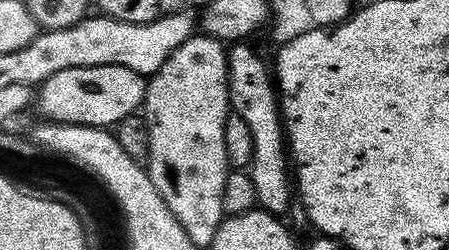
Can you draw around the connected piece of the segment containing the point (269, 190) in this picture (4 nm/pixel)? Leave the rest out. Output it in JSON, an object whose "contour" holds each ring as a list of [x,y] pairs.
{"contour":[[[250,43],[231,44],[226,55],[226,86],[230,92],[231,110],[240,119],[244,119],[244,123],[248,123],[248,131],[252,133],[252,159],[248,172],[252,179],[252,187],[256,187],[258,205],[267,213],[282,215],[290,205],[290,193],[292,197],[292,173],[288,168],[288,142],[282,124],[280,98],[276,92],[275,80],[272,78],[271,66],[267,62],[266,65],[262,62],[261,55],[250,46]]]}

